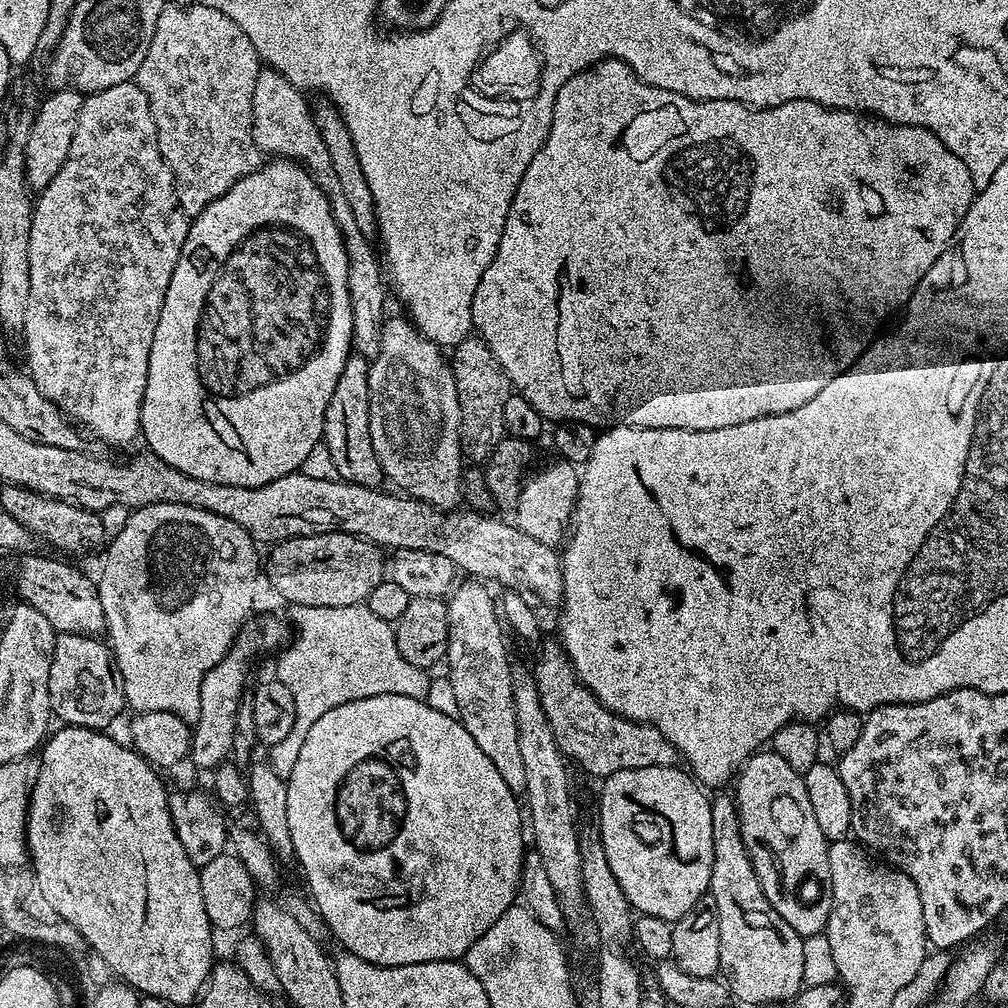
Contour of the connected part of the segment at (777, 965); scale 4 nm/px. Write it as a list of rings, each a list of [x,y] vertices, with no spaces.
[[[731,795],[711,797],[712,825],[714,826],[714,866],[710,874],[710,894],[716,903],[718,914],[718,938],[722,938],[720,951],[720,972],[728,985],[728,991],[744,1004],[780,1004],[783,1000],[791,1001],[800,989],[805,987],[804,963],[802,950],[804,937],[799,936],[780,916],[779,907],[768,901],[760,880],[756,877],[753,857],[748,855],[748,848],[740,833],[740,815],[736,809],[736,801]]]

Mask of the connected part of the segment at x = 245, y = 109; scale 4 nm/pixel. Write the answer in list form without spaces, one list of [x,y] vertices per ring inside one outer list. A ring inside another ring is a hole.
[[[198,2],[189,10],[164,4],[135,83],[150,102],[160,153],[170,166],[185,216],[202,214],[234,182],[260,167],[262,153],[251,136],[251,102],[261,69],[261,58],[250,38],[222,11]]]

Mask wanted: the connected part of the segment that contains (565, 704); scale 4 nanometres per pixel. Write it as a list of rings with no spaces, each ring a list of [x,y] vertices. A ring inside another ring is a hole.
[[[553,642],[549,648],[543,648],[539,649],[540,657],[537,658],[536,669],[534,669],[536,689],[542,702],[542,710],[546,710],[546,718],[556,735],[556,744],[573,765],[576,763],[582,771],[589,772],[597,778],[603,778],[610,774],[618,774],[618,770],[638,770],[646,766],[671,768],[677,763],[678,753],[675,746],[657,728],[652,724],[639,724],[636,720],[627,720],[624,716],[611,712],[594,695],[592,689],[586,687],[576,677],[576,671],[572,669],[572,663],[568,660],[568,653],[559,643]]]

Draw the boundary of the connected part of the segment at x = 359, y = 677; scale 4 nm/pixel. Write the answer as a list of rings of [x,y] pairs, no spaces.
[[[365,603],[344,607],[296,605],[289,611],[294,637],[279,653],[274,674],[293,695],[295,720],[290,733],[268,750],[269,764],[285,778],[293,770],[311,727],[327,711],[343,702],[378,694],[404,694],[425,700],[430,696],[431,676],[427,669],[406,662],[398,651],[393,625],[371,613]]]

